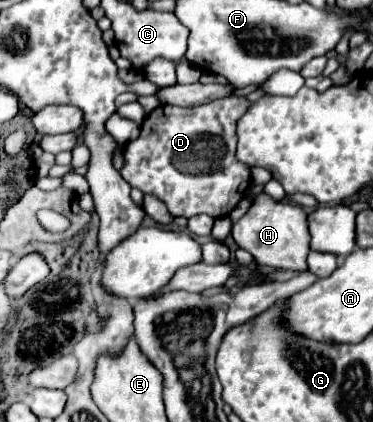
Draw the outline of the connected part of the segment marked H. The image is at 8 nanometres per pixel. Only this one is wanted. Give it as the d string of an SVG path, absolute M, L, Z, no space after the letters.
M265 192L253 198L247 214L233 224L231 230L235 242L249 250L257 264L283 268L283 270L307 270L307 254L309 254L309 226L307 212L291 202L277 202Z

